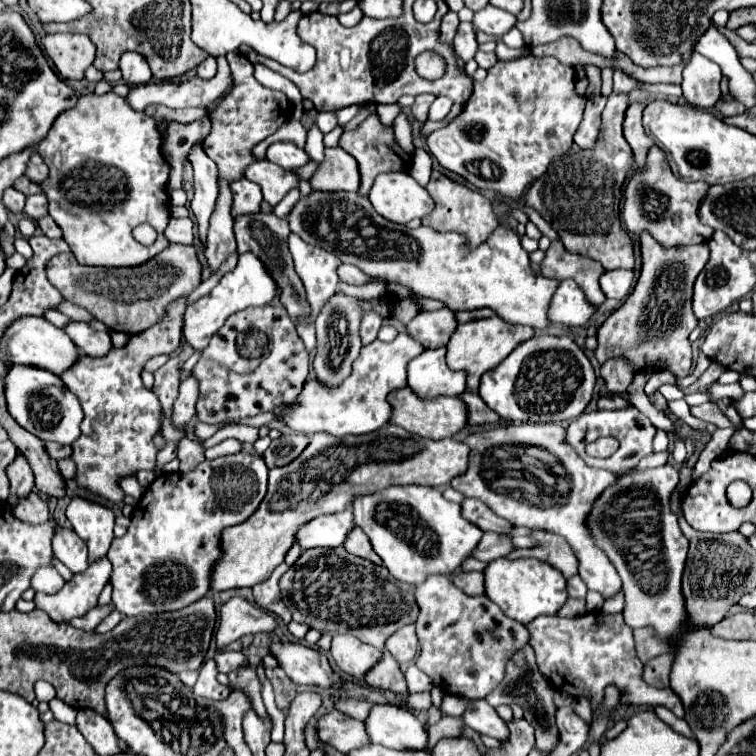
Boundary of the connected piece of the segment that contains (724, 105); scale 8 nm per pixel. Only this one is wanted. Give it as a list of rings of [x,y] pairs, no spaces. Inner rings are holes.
[[[719,97],[719,101],[715,103],[715,111],[719,111],[721,115],[741,115],[745,111],[745,107],[737,101],[723,101]]]

